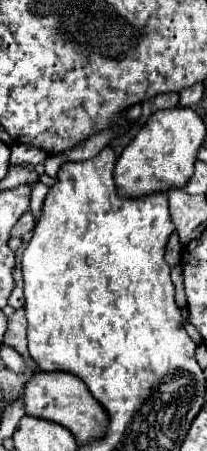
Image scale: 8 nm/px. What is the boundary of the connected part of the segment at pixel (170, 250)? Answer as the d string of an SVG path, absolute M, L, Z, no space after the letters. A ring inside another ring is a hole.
M172 233L172 235L170 235L170 239L168 239L168 245L166 245L166 255L164 255L166 263L168 263L170 267L174 267L174 265L180 265L182 251L184 251L184 247L180 245L180 241L178 241L178 235L176 235L176 233Z

